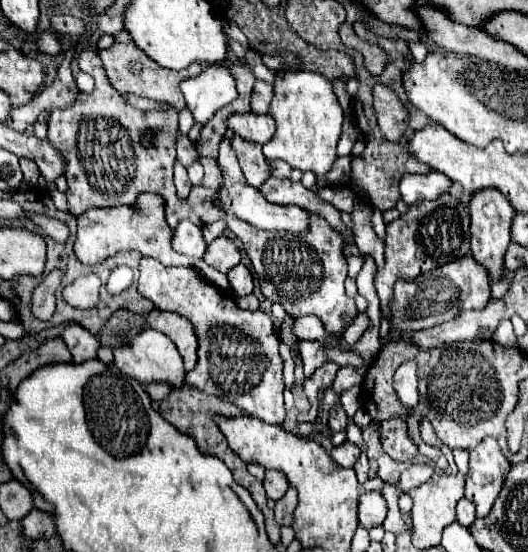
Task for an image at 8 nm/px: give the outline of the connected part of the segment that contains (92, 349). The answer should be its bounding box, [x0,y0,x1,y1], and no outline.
[62,323,100,363]

